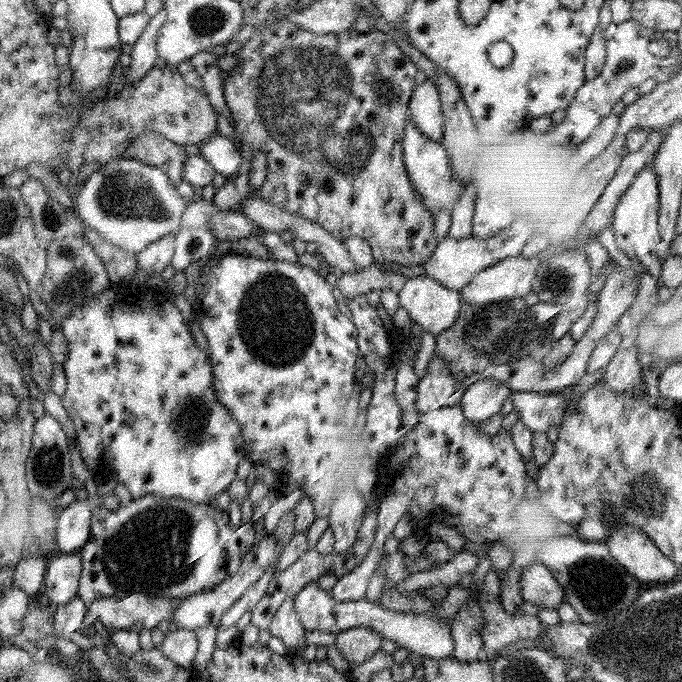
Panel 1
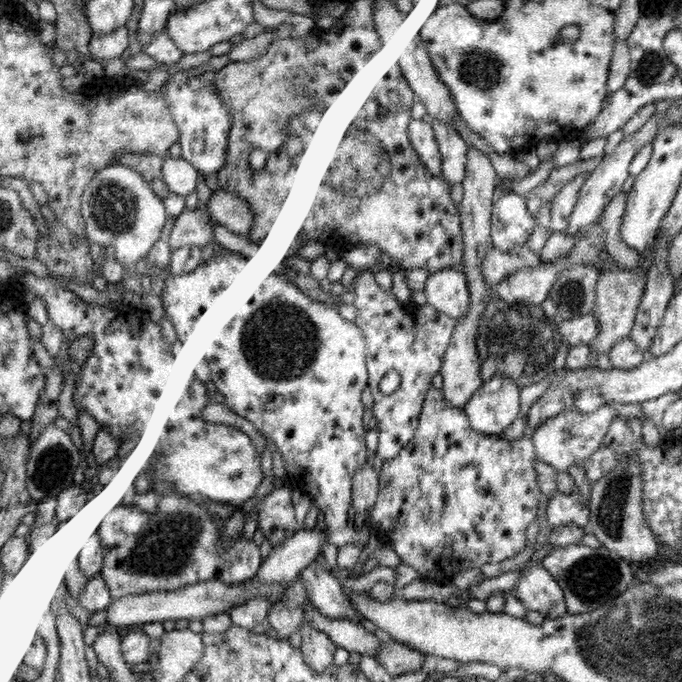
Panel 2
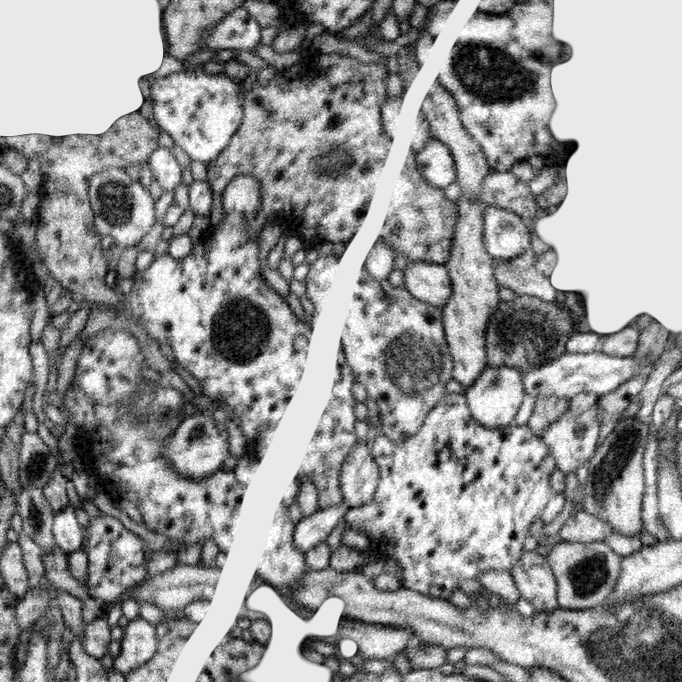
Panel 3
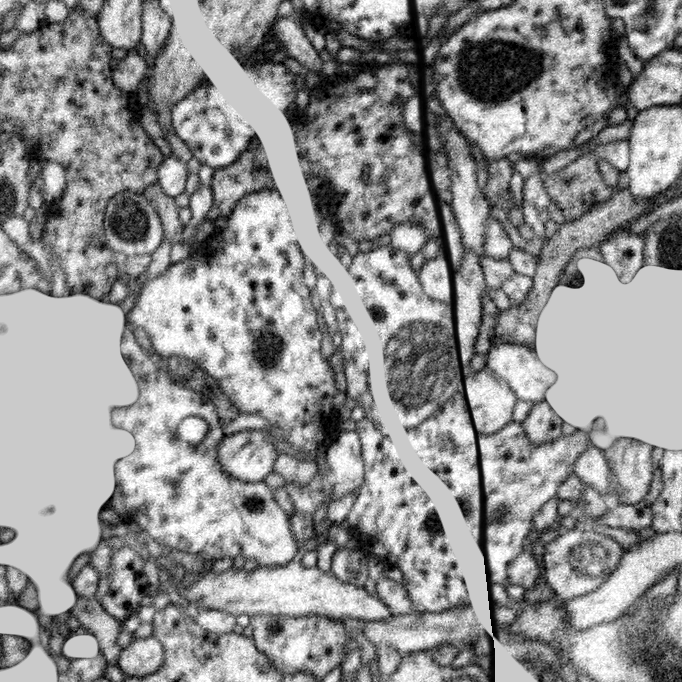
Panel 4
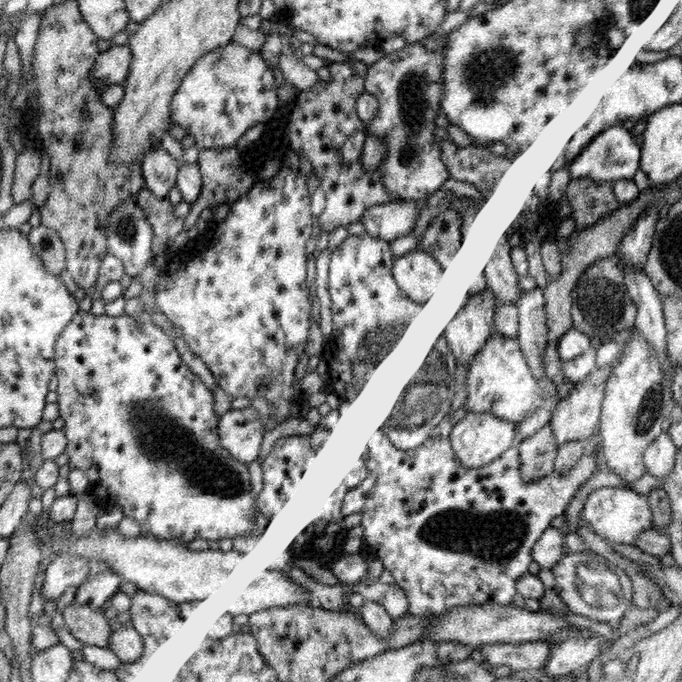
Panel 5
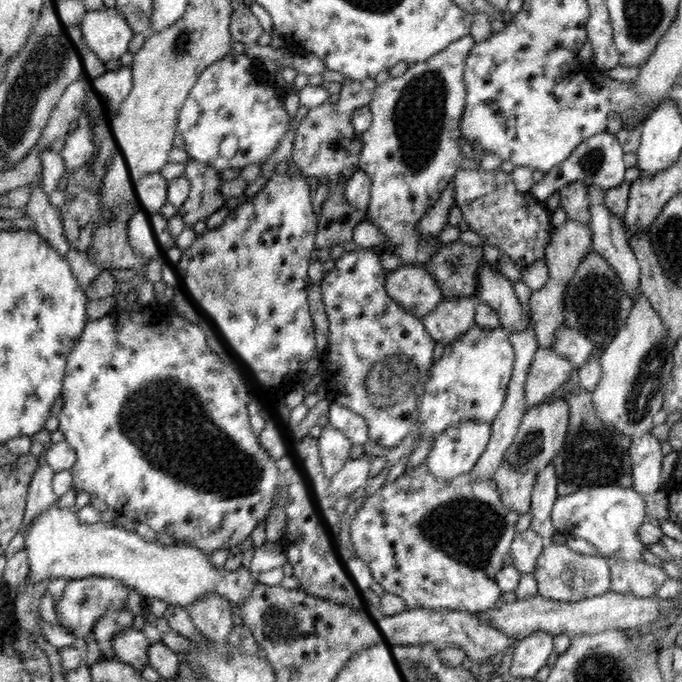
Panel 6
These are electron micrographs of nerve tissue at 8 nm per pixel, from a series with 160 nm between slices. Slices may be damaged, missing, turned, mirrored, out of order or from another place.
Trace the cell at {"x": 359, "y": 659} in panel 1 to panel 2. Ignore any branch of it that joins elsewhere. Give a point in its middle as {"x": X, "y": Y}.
{"x": 398, "y": 660}

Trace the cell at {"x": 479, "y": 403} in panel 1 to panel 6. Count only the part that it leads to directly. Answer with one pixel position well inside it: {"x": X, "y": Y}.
{"x": 455, "y": 453}

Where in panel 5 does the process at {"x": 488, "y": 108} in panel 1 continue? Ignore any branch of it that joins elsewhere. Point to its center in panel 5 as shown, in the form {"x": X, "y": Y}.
{"x": 527, "y": 74}

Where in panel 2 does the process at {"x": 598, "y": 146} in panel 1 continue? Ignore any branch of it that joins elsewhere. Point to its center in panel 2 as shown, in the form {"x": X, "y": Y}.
{"x": 562, "y": 205}

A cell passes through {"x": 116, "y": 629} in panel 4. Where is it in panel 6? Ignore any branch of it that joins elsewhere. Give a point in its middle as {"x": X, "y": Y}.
{"x": 131, "y": 646}

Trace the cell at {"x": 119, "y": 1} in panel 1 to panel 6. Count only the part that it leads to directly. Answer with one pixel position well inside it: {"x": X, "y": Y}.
{"x": 106, "y": 32}

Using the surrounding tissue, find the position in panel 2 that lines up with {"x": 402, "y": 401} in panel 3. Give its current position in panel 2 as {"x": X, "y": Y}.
{"x": 398, "y": 406}

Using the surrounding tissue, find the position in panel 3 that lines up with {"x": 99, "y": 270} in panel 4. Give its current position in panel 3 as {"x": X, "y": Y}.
{"x": 89, "y": 261}

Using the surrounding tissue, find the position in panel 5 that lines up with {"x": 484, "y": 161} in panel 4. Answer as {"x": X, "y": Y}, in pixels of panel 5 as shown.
{"x": 476, "y": 155}

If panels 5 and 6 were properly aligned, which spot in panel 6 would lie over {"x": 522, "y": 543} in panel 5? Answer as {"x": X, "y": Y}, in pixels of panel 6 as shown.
{"x": 507, "y": 535}

